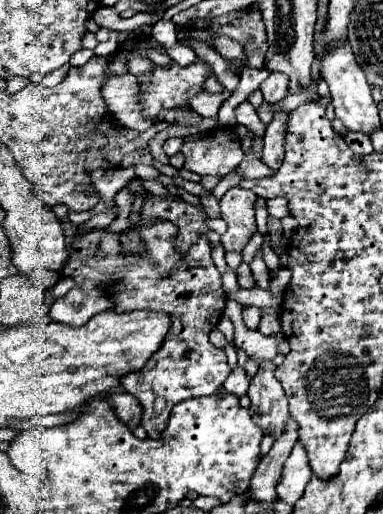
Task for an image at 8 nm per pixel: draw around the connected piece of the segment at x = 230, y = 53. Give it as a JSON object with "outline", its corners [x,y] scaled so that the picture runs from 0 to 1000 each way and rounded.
{"outline":[[[569,72],[564,84],[559,84],[559,95],[590,111],[590,115],[637,115],[632,107],[632,88],[616,84],[616,80],[601,80],[601,72]]]}

